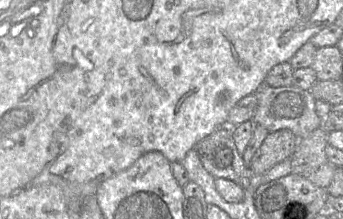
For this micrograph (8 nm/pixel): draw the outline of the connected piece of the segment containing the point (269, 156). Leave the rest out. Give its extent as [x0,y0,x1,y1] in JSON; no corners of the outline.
[249,129,298,174]

